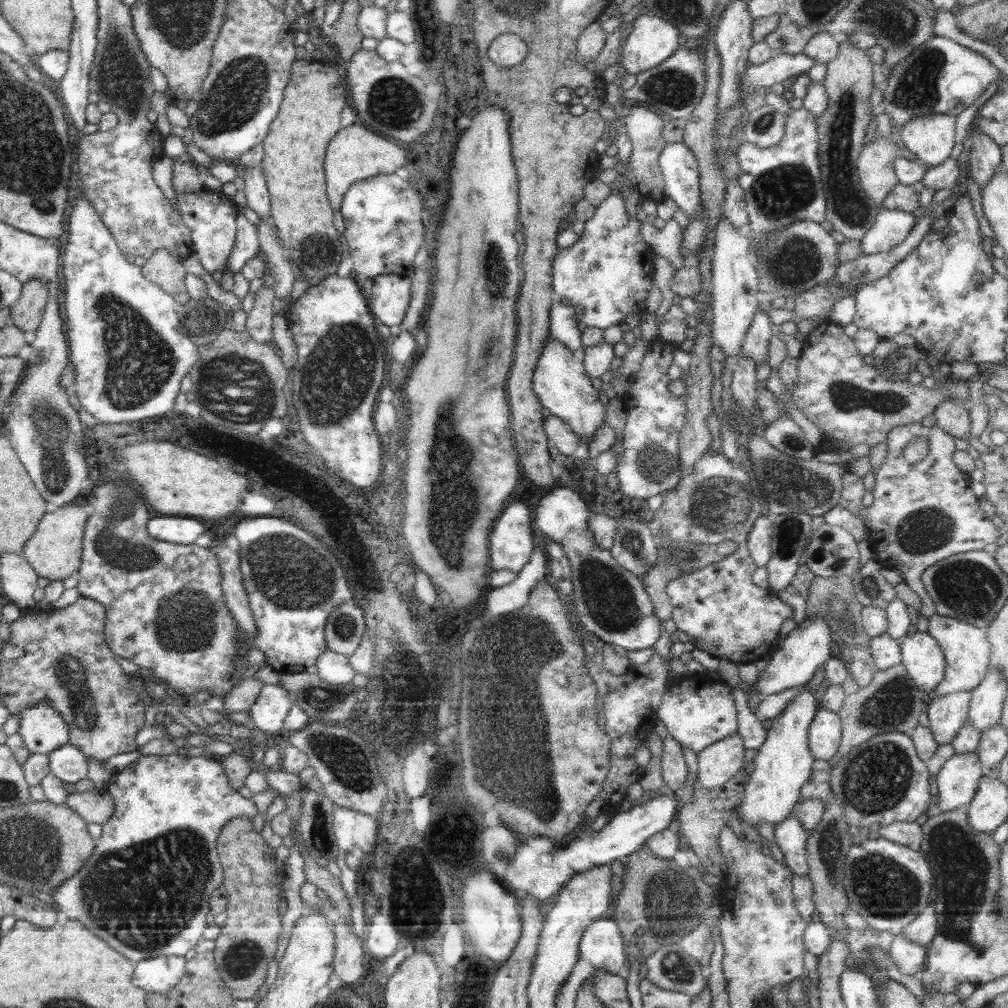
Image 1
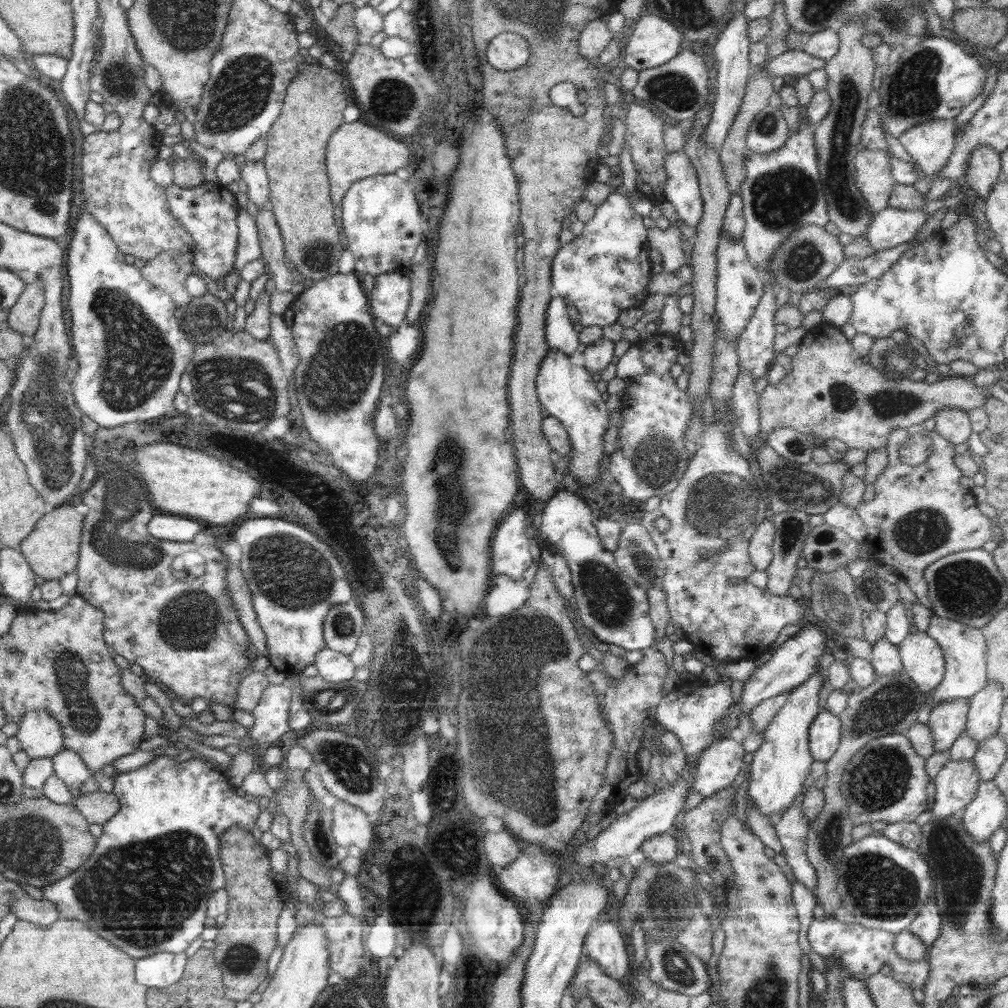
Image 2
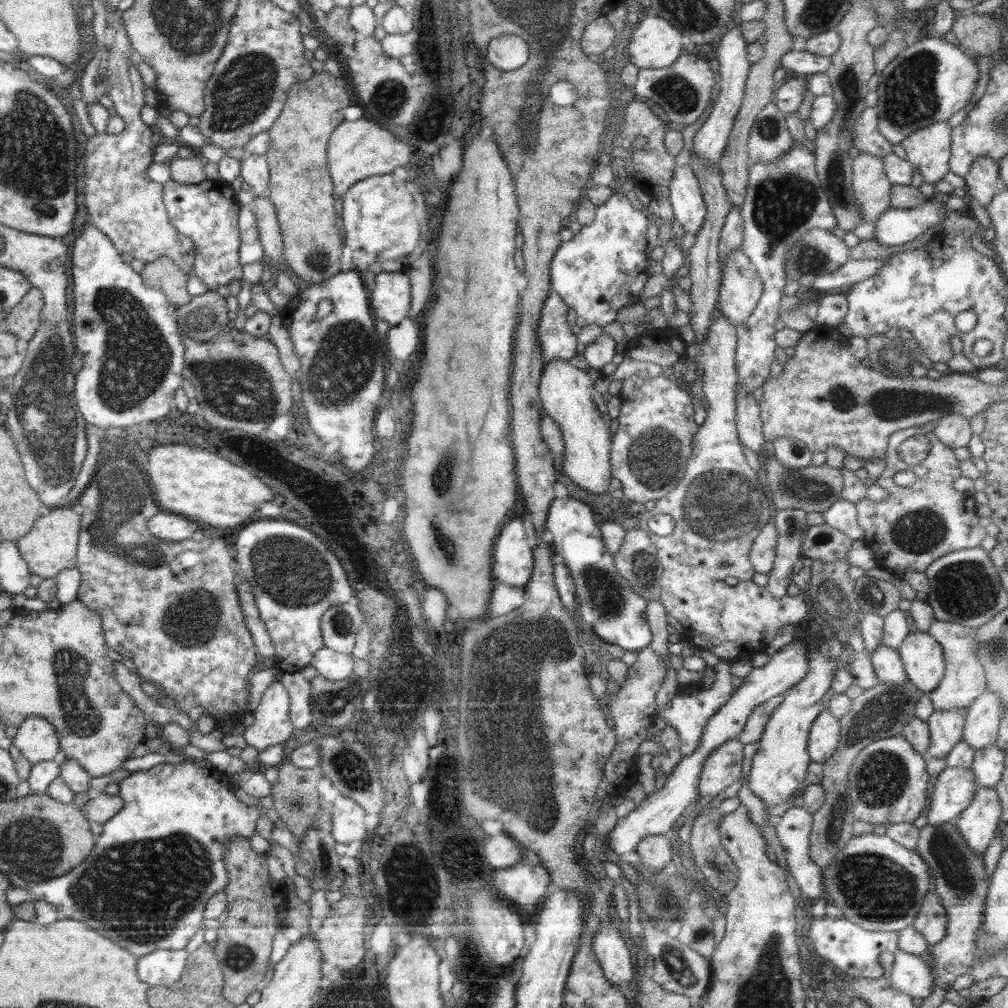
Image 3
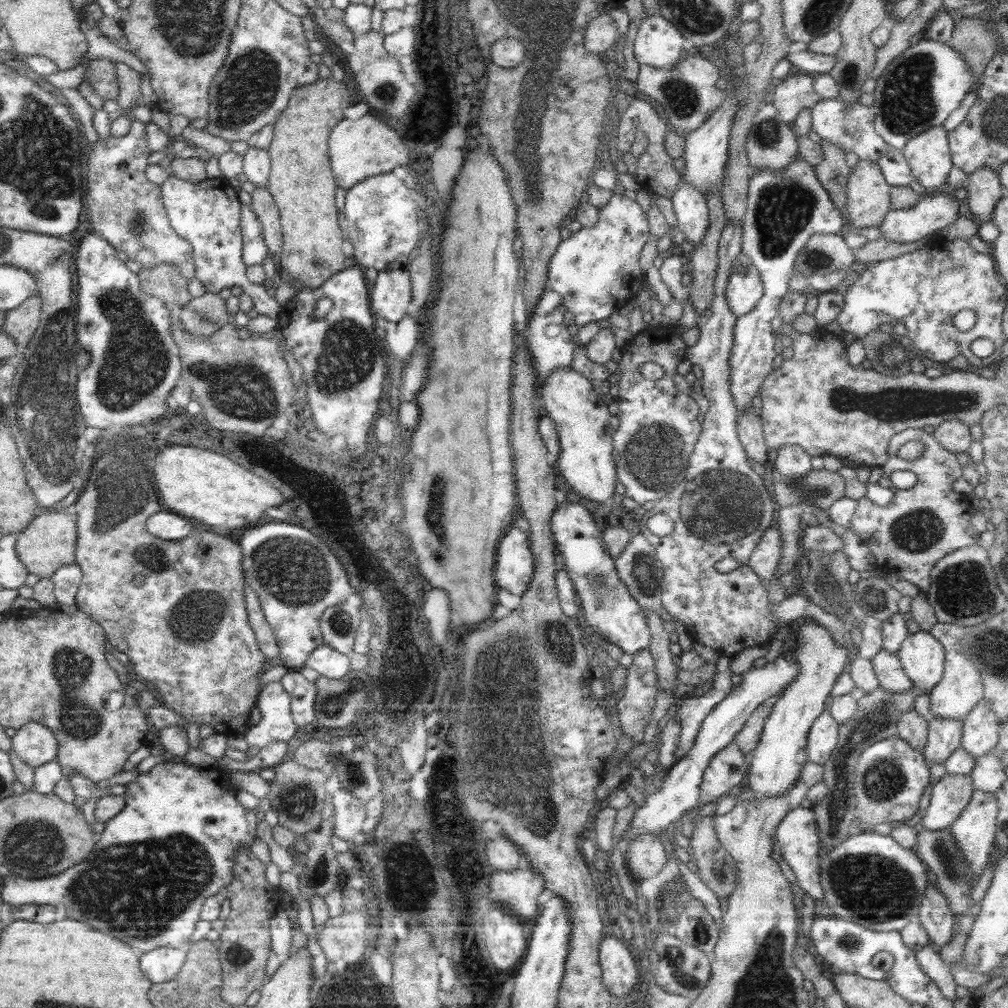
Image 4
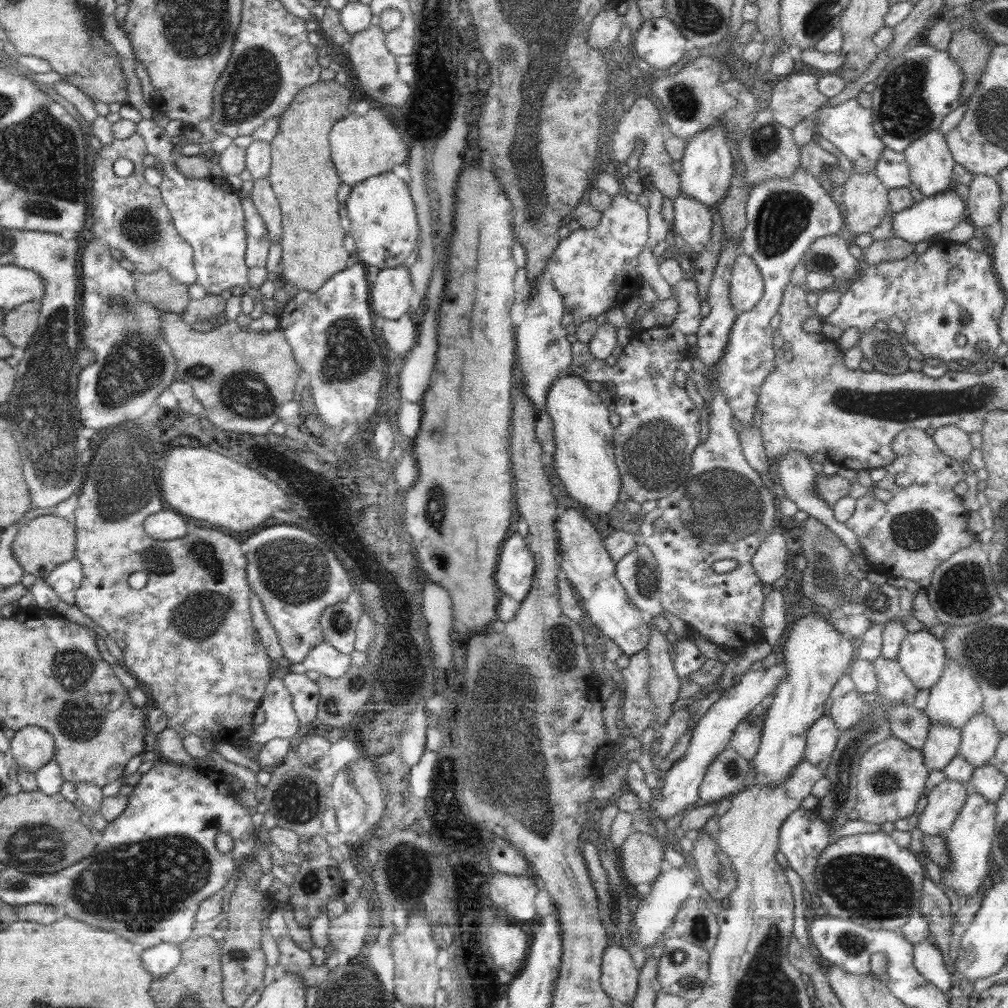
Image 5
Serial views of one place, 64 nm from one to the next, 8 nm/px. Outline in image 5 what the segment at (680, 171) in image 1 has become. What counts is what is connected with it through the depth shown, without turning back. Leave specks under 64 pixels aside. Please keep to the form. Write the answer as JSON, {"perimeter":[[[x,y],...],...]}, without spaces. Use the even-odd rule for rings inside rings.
{"perimeter":[[[688,194],[676,196],[672,233],[682,236],[694,254],[702,254],[712,236],[712,215],[704,204],[690,198]]]}

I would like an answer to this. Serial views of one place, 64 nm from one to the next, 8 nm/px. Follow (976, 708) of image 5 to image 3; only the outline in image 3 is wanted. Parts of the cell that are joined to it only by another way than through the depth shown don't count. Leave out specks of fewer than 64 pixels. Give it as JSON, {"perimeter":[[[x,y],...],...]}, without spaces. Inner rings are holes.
{"perimeter":[[[936,620],[928,629],[928,634],[936,639],[942,647],[945,658],[945,673],[942,680],[928,695],[936,712],[948,712],[954,708],[967,708],[987,690],[984,666],[980,658],[976,658],[976,629],[954,622]]]}

